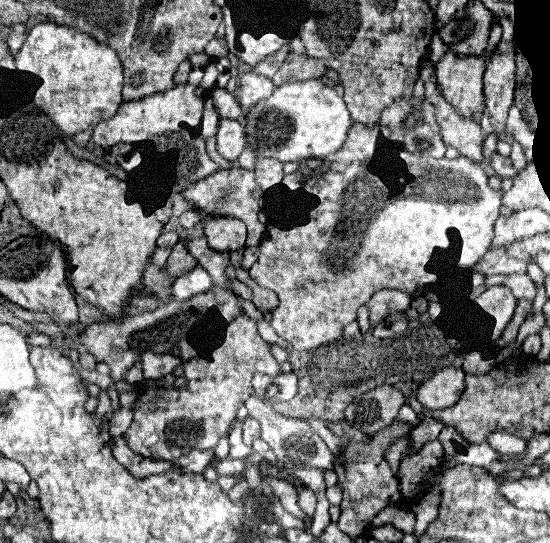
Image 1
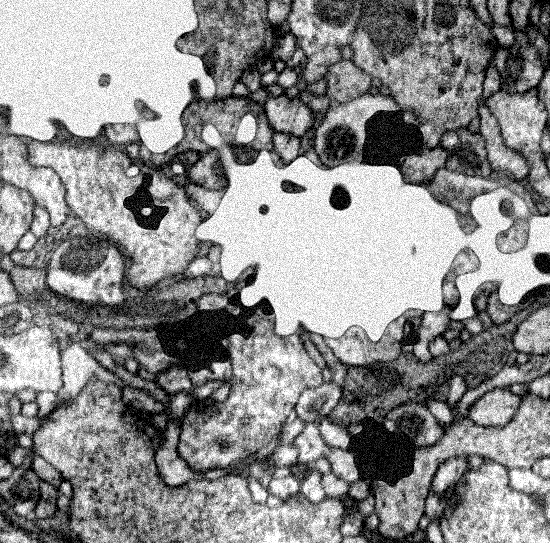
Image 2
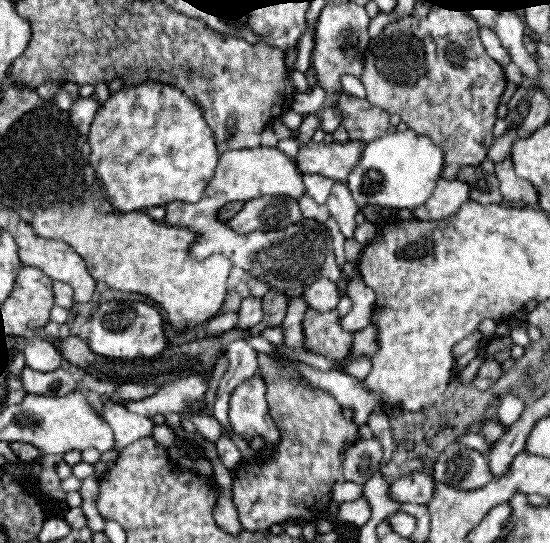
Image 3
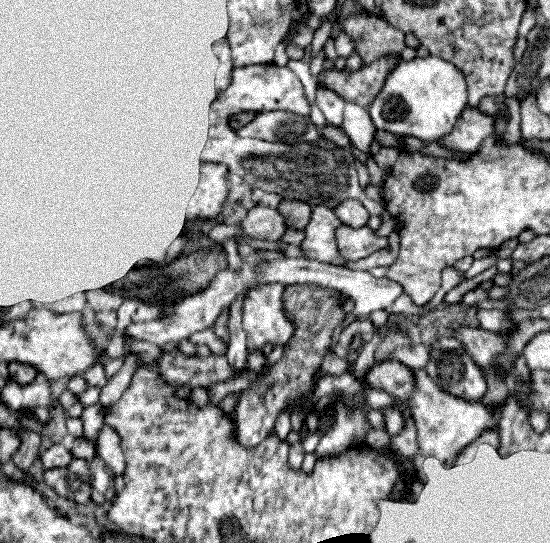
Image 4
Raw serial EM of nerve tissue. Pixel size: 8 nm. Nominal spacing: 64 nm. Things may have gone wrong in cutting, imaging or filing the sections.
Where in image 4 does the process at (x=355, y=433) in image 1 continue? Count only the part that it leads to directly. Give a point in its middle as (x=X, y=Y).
(x=392, y=375)

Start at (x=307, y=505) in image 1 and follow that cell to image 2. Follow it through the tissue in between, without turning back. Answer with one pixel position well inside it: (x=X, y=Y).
(x=353, y=524)

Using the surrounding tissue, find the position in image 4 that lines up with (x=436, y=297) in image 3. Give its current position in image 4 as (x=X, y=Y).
(x=442, y=227)

